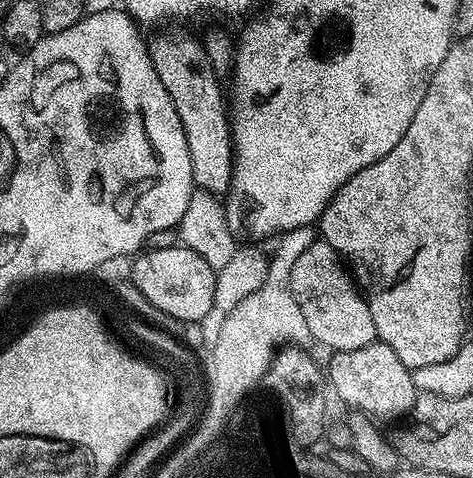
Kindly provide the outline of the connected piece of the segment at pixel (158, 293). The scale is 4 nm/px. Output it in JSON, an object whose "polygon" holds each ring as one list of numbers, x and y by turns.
{"polygon":[[183,244,143,251,134,258,129,278,138,290,167,316,176,318,197,318,203,315,214,302,212,292,215,287,216,270,191,249]]}

